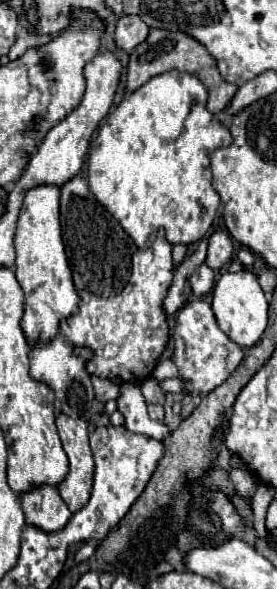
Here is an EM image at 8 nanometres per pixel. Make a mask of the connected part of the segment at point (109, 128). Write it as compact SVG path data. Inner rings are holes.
M179 70L159 74L127 96L103 120L97 138L91 142L87 162L89 188L139 248L149 246L149 236L155 236L159 228L165 230L169 244L193 244L209 232L215 220L221 198L211 184L209 156L213 150L229 146L233 138L227 126L207 112L205 102L207 88L203 88L197 76Z

